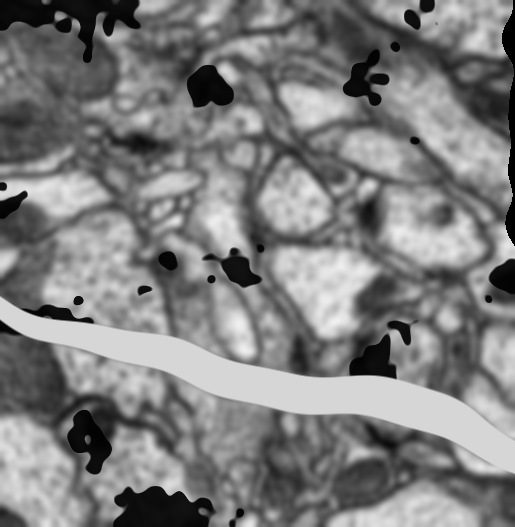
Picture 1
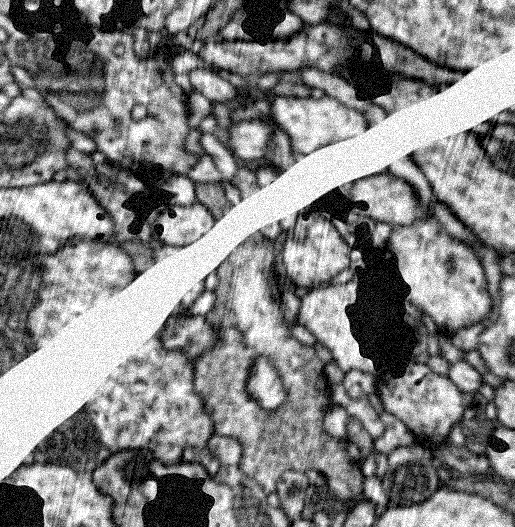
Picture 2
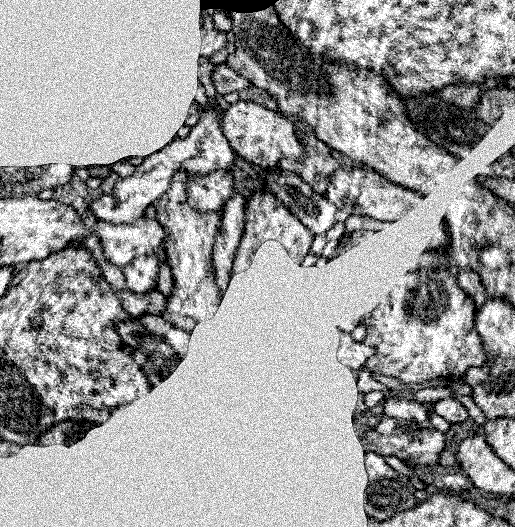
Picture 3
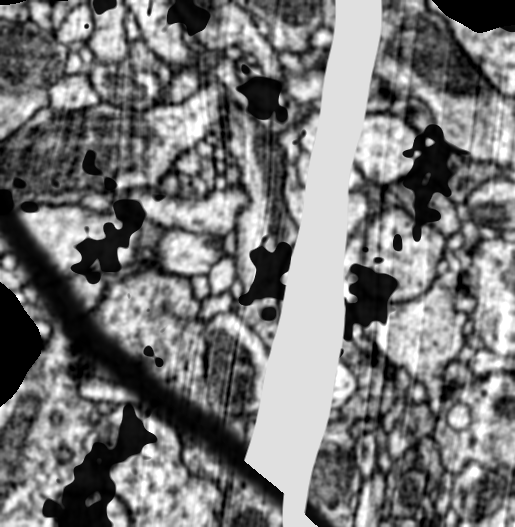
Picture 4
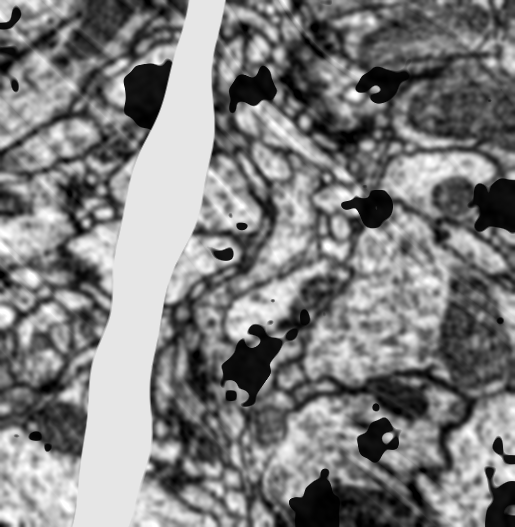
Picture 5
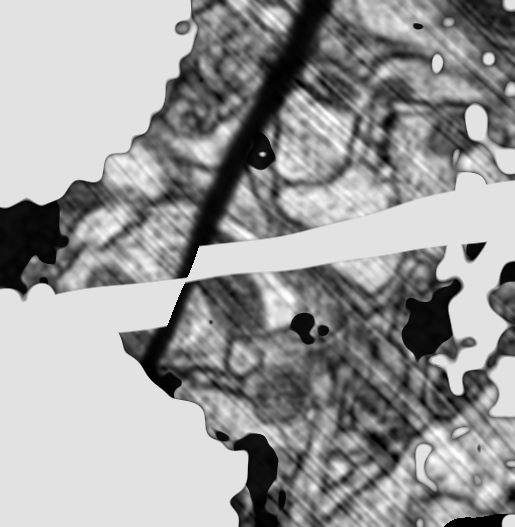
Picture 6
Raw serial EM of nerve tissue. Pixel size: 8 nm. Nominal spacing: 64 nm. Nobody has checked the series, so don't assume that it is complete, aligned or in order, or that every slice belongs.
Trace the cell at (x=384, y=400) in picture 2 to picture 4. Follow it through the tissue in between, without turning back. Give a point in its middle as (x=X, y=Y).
(x=505, y=427)

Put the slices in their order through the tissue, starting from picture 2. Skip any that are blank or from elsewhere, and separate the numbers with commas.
2, 1, 5, 3, 6, 4

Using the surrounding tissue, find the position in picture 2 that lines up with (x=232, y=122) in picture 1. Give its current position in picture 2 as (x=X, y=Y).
(x=227, y=145)

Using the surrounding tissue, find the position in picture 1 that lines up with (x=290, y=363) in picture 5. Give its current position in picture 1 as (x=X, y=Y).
(x=174, y=394)

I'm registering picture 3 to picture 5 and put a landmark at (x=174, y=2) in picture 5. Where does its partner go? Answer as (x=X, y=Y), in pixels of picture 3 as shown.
(x=234, y=69)

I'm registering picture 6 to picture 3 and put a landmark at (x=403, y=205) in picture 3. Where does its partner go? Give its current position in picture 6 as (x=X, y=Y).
(x=452, y=91)

